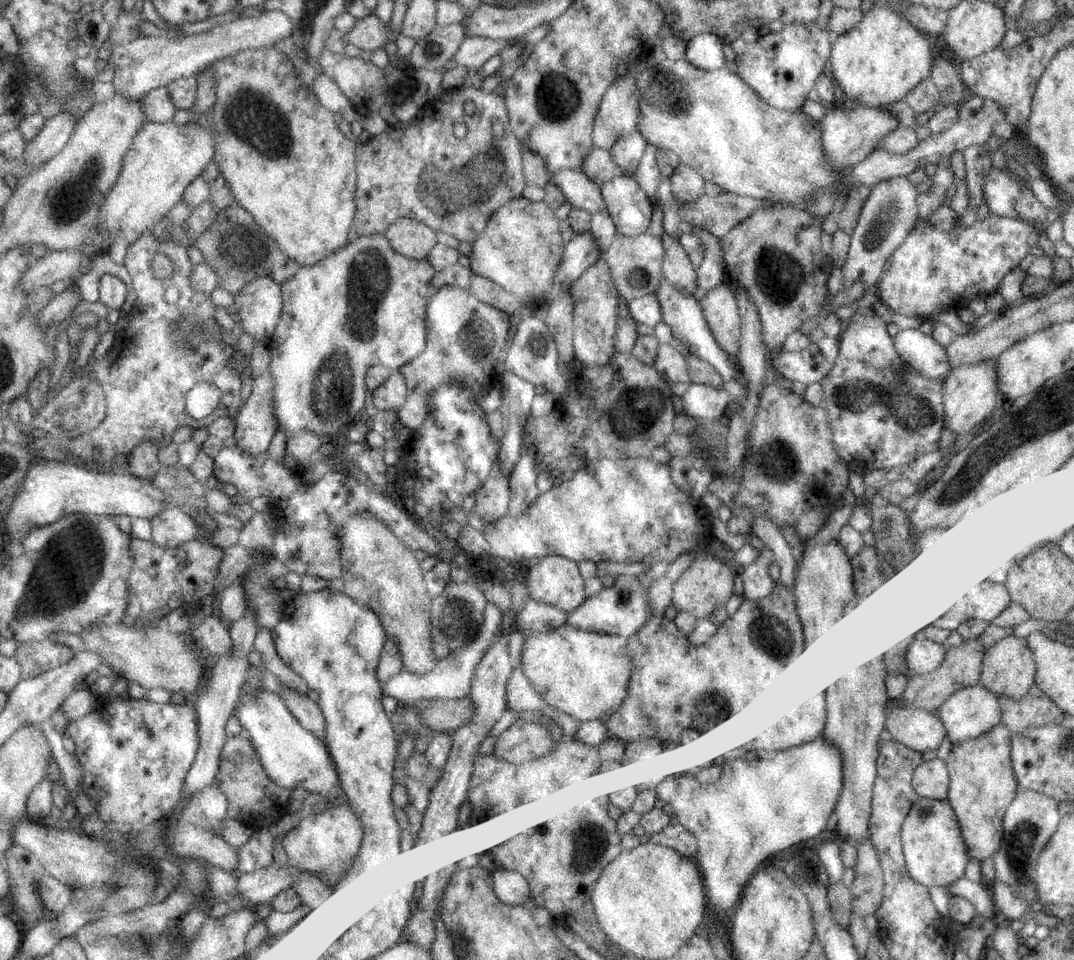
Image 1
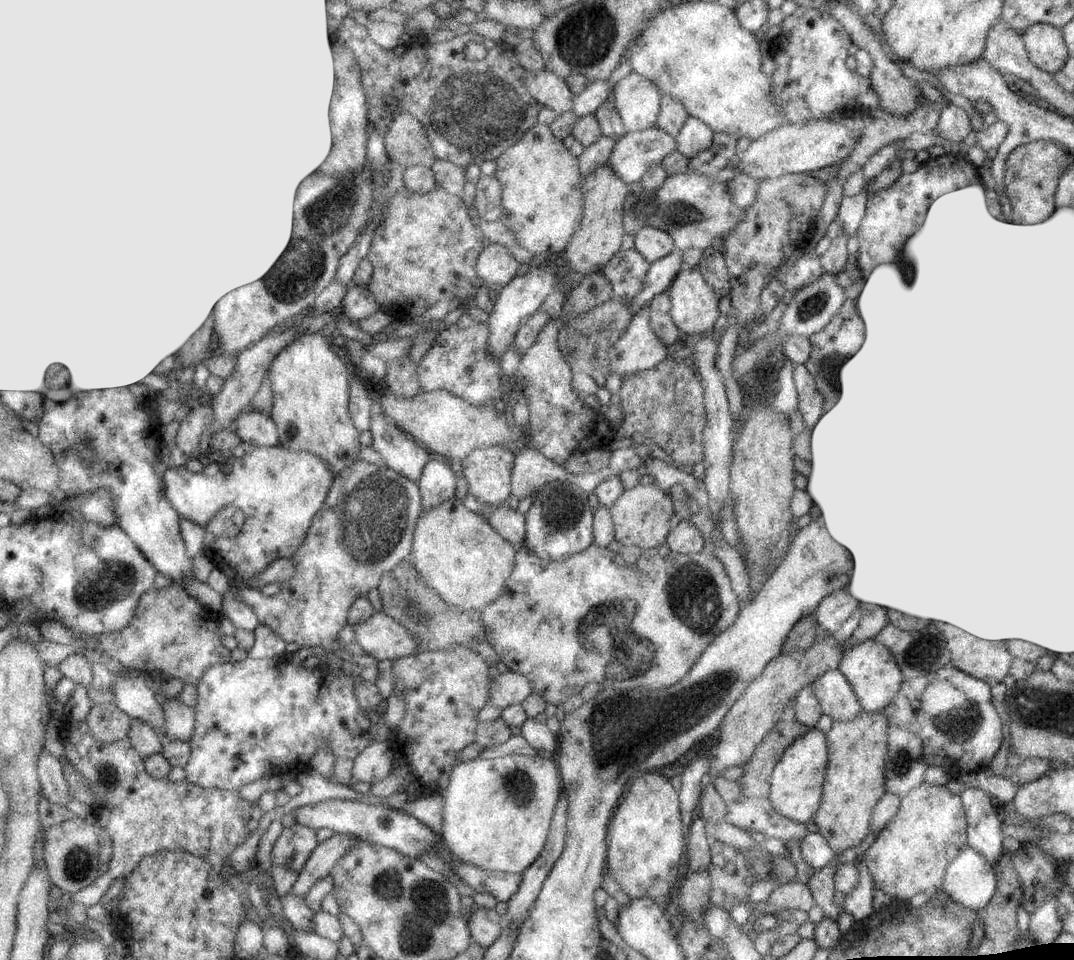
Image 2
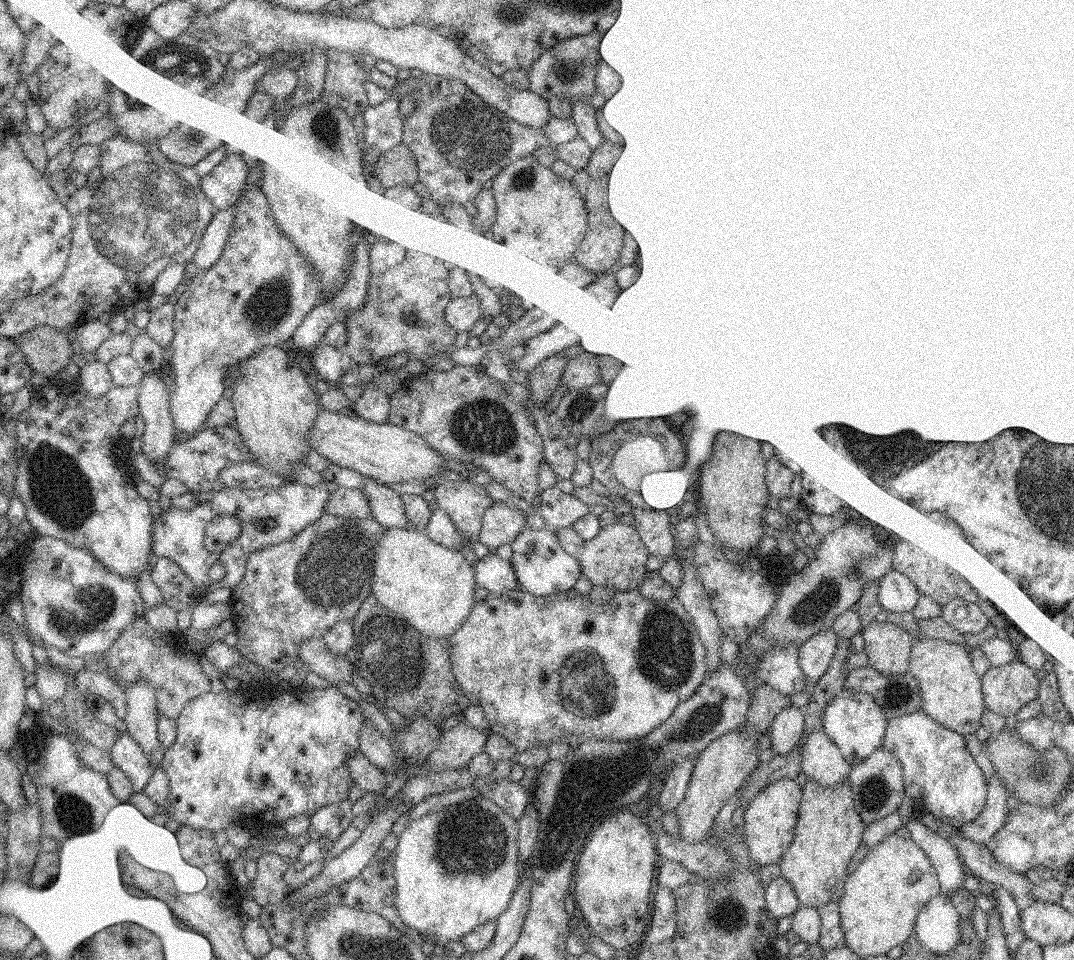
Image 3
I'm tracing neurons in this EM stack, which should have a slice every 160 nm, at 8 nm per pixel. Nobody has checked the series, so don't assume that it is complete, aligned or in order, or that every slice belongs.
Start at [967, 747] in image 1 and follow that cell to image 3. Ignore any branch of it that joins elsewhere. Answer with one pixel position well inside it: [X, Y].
[828, 831]

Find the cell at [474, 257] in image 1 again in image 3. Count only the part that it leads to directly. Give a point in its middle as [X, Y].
[541, 219]

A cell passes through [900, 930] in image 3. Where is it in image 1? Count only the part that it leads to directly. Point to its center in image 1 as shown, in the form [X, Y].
[1073, 868]

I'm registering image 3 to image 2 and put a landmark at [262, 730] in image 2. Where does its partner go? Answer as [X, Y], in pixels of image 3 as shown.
[236, 771]

